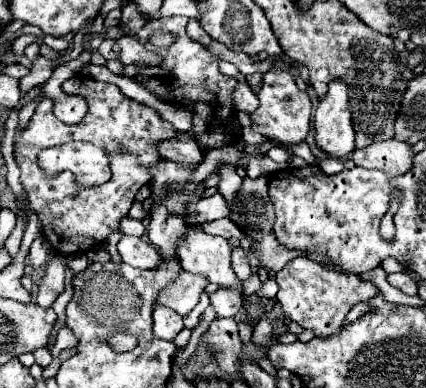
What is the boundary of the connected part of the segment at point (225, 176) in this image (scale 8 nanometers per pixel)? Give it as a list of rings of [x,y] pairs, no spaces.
[[[231,164],[221,166],[219,174],[221,174],[221,182],[217,184],[217,190],[225,196],[225,200],[227,200],[229,204],[235,204],[235,202],[237,202],[237,192],[239,192],[241,186],[243,186],[243,178],[235,172],[235,168],[233,168]]]

